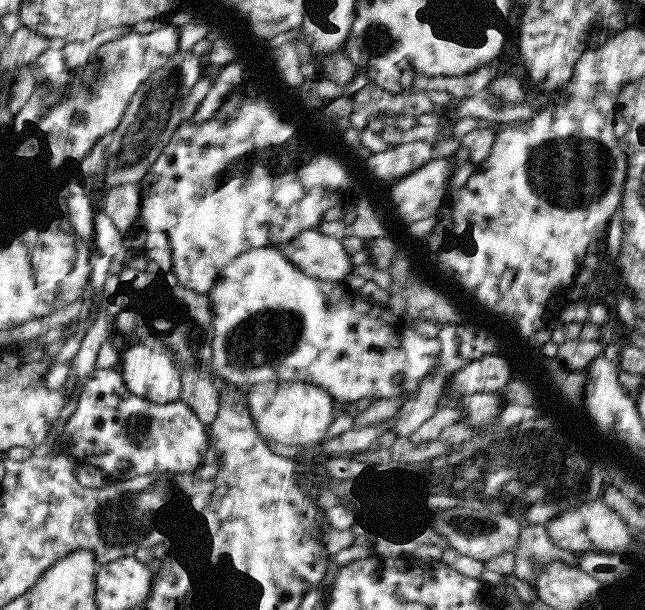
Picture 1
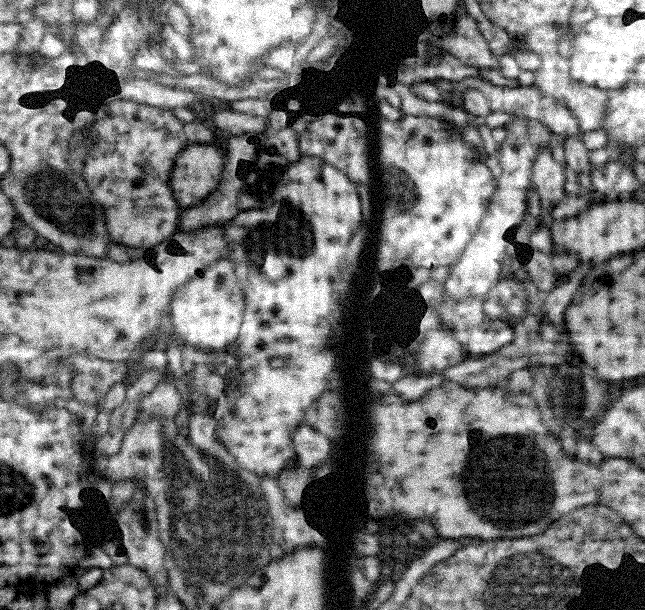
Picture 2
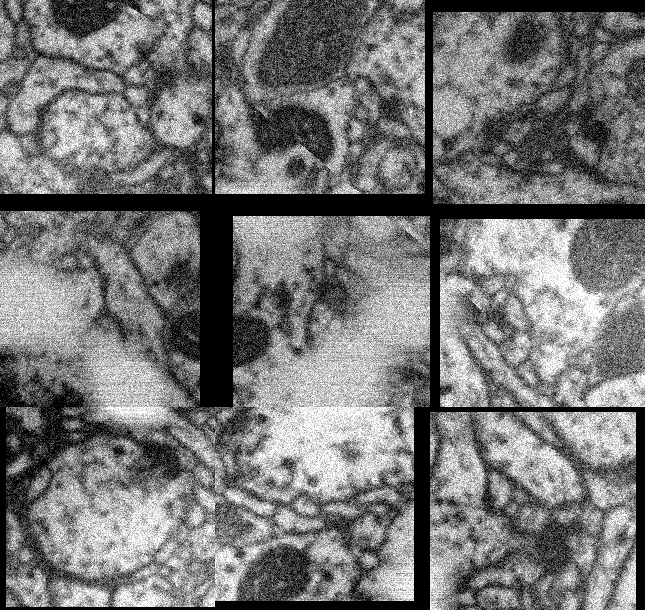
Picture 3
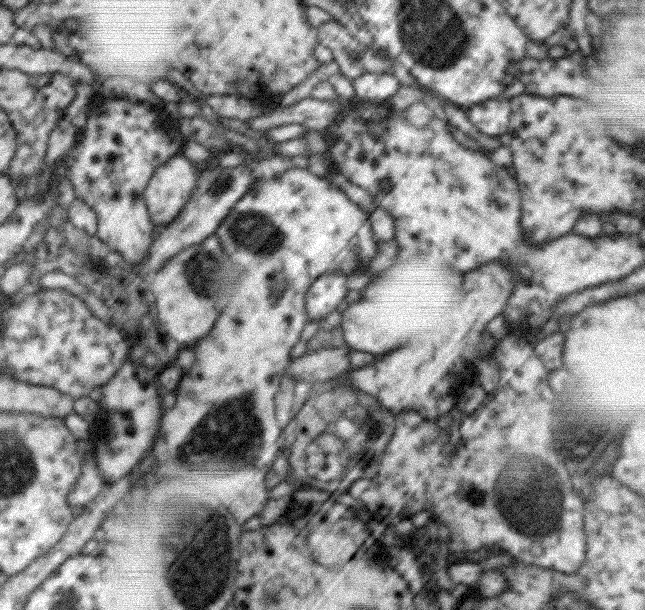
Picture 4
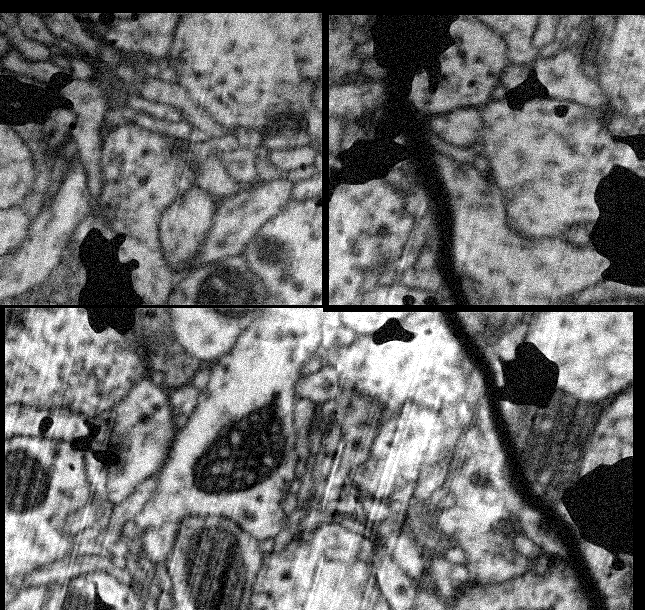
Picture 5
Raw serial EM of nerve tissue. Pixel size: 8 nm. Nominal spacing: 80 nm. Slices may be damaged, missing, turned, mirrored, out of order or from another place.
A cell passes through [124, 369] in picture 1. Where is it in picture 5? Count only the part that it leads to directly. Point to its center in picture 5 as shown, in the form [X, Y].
[183, 225]

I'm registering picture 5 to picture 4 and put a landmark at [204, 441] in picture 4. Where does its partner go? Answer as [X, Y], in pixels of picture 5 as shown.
[221, 458]

